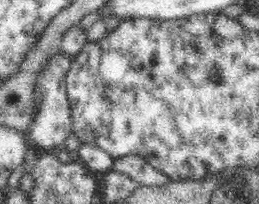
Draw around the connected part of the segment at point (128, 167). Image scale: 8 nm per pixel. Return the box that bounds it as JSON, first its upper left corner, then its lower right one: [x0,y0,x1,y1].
[112,154,171,187]

